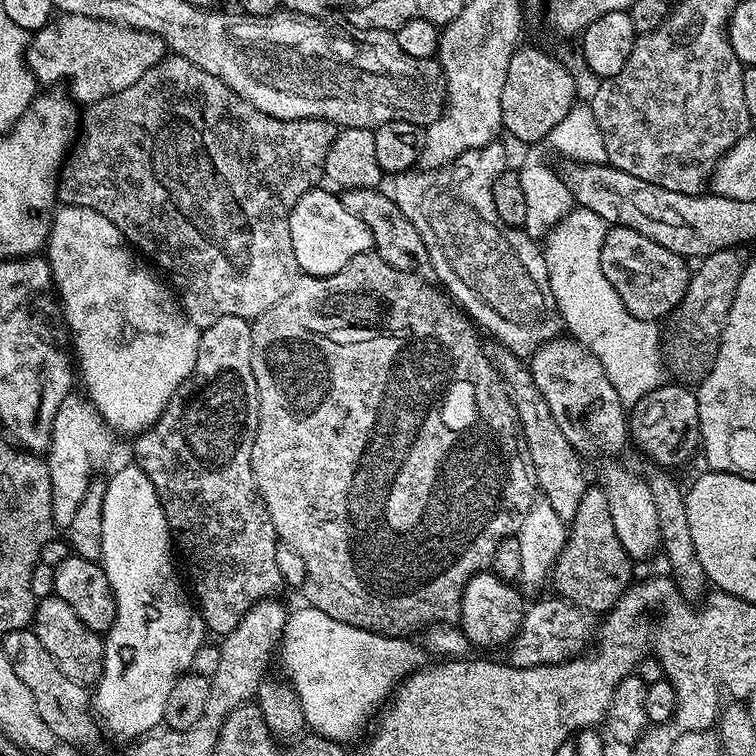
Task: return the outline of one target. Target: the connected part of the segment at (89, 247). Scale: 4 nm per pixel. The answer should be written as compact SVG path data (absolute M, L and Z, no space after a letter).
M73 204L55 209L50 221L46 259L52 267L52 281L60 297L71 347L76 347L75 359L79 375L80 372L84 375L84 384L88 387L88 399L109 429L139 434L151 428L164 413L178 386L191 376L198 358L201 329L190 322L169 285L133 251L114 222L94 210Z

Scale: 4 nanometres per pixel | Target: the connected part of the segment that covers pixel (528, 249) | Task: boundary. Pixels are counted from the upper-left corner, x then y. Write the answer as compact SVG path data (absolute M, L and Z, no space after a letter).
M493 142L470 150L452 163L438 168L409 170L393 175L390 195L404 217L414 222L414 230L422 234L431 271L436 271L443 291L461 309L485 308L488 312L481 314L479 327L484 327L490 335L497 336L507 351L513 352L515 356L528 358L547 340L557 339L561 335L562 321L560 313L556 311L556 299L550 290L541 245L526 231L507 228L502 218L498 218L498 210L494 210L494 178L498 178L498 174L505 170L504 148L500 142Z

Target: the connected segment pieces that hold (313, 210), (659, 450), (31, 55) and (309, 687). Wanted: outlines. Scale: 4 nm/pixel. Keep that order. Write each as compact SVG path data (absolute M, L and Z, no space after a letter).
M317 186L302 194L302 198L294 202L294 210L288 219L296 266L305 276L329 276L340 272L351 260L358 258L358 254L371 252L374 248L366 222L362 222L362 218L354 218L354 214L342 206L339 195L327 190L332 191Z
M665 382L650 390L637 404L630 408L630 436L653 465L663 469L675 470L692 455L697 455L700 443L700 419L695 391L680 382Z
M64 14L59 18L53 19L45 28L31 37L26 53L26 63L41 85L60 86L63 80L68 80L69 86L72 87L71 95L77 101L101 100L118 90L126 90L126 86L134 86L134 82L138 82L138 78L146 74L146 70L156 67L158 61L164 59L166 55L164 41L149 32L89 16Z
M301 606L297 612L293 611L284 627L278 656L280 652L280 660L284 663L283 675L302 702L307 727L315 735L325 736L327 740L349 742L354 739L363 730L364 723L381 711L382 705L396 691L396 685L425 667L425 649L419 643L411 644L408 640L411 639L382 636L379 632L355 628L346 622L338 622L338 618L330 618L330 614L322 614L322 610L317 608Z

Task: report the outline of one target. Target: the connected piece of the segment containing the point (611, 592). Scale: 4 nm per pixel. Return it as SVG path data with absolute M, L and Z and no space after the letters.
M601 514L594 517L589 524L582 525L580 536L584 540L572 538L564 545L563 554L552 567L550 584L556 587L555 595L559 599L576 604L586 612L607 614L622 598L628 585L633 583L633 561L616 533L612 531L607 515Z

